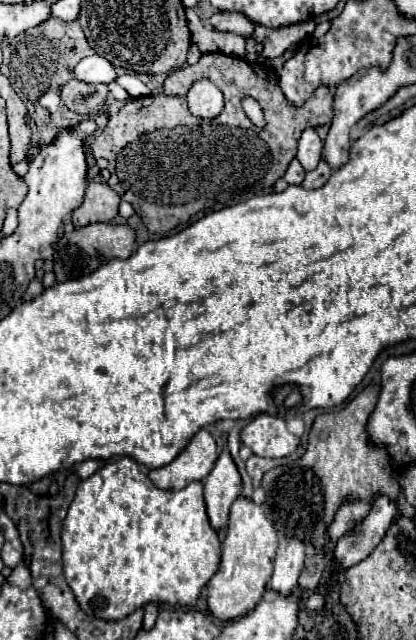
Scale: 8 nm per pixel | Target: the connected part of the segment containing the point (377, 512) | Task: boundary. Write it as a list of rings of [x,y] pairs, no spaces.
[[[380,495],[366,519],[356,525],[354,533],[346,533],[336,543],[334,557],[342,569],[358,563],[370,555],[370,551],[380,543],[384,533],[388,531],[394,515],[398,511],[398,501],[386,495]]]

